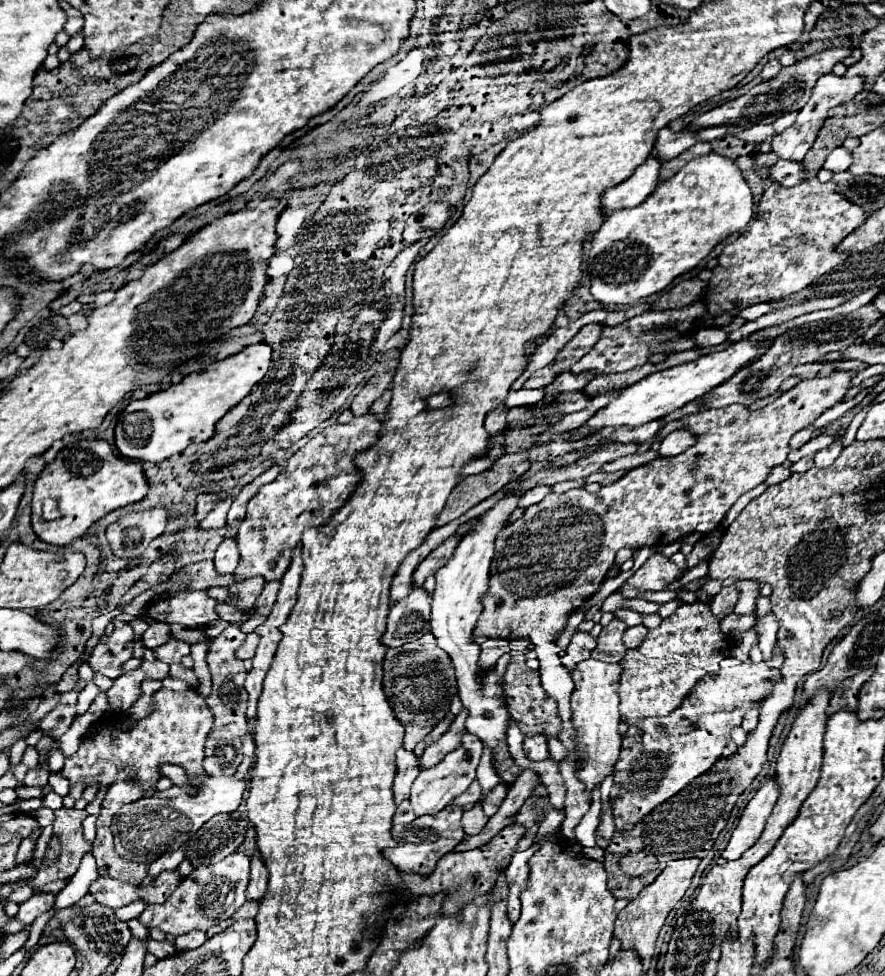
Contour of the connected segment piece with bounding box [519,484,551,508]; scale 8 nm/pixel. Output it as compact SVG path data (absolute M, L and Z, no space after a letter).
M537 484L535 488L531 488L531 490L527 490L525 494L523 494L523 500L521 500L521 508L527 508L527 506L531 506L531 504L537 504L537 502L541 502L547 494L551 492L551 486L545 486L545 484Z

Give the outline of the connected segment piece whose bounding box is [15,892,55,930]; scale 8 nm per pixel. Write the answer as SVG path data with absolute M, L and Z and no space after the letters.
M35 892L29 900L19 904L19 912L17 912L15 918L25 924L23 930L31 930L33 920L37 916L41 916L45 910L49 910L53 904L55 904L55 894L51 894L51 892Z

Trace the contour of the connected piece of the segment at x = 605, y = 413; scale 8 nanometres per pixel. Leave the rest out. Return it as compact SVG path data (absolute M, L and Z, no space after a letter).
M741 340L725 350L715 350L711 354L705 354L693 362L681 364L681 366L673 366L661 372L653 372L649 376L645 376L643 380L623 388L619 392L617 398L613 398L607 406L603 406L601 410L597 410L583 426L579 426L573 434L575 440L579 440L585 434L595 434L601 432L603 428L611 426L611 428L637 428L643 426L651 420L663 418L673 410L679 410L681 406L685 406L687 402L697 400L699 396L707 394L711 388L719 386L721 382L725 382L727 378L731 378L731 374L735 374L739 368L743 368L745 364L757 360L757 342L749 342L749 340Z

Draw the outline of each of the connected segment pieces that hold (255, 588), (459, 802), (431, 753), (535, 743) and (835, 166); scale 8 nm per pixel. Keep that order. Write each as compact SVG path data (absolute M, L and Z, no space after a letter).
M255 576L255 578L249 578L249 580L243 580L241 584L233 584L229 586L229 592L233 592L235 596L239 596L239 610L247 610L249 606L253 606L253 602L257 600L257 596L261 594L263 586L265 586L265 578L263 576Z
M475 780L461 796L457 796L457 798L453 800L453 804L455 804L455 806L467 806L467 804L479 802L479 798L481 798L481 786L479 786L479 782Z
M463 708L463 710L455 716L455 720L451 722L449 730L447 730L435 744L431 744L431 746L425 748L425 752L421 754L421 758L419 758L419 762L417 762L419 770L423 770L423 768L433 768L433 766L435 766L439 760L443 760L451 750L455 750L455 746L459 746L459 738L461 738L463 732L465 732L465 726L463 726L465 718L467 718L467 710Z
M535 734L523 740L523 750L527 754L529 760L545 760L549 758L549 748L547 748L547 740L543 734Z
M837 146L837 148L831 150L831 154L827 156L823 168L833 170L833 172L843 172L843 170L847 170L847 168L851 166L851 162L853 162L851 152L849 152L845 146Z

